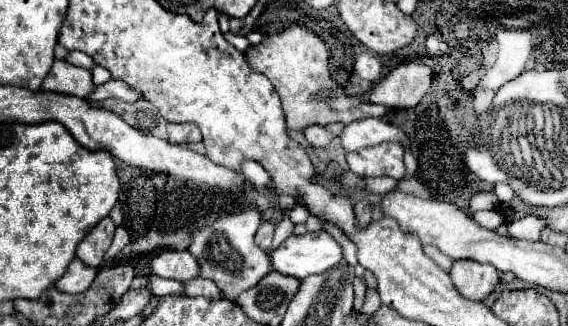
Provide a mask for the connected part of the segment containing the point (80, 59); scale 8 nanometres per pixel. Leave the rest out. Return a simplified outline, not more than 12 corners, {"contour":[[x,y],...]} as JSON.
{"contour":[[69,51],[65,61],[91,69],[95,65],[89,55]]}

